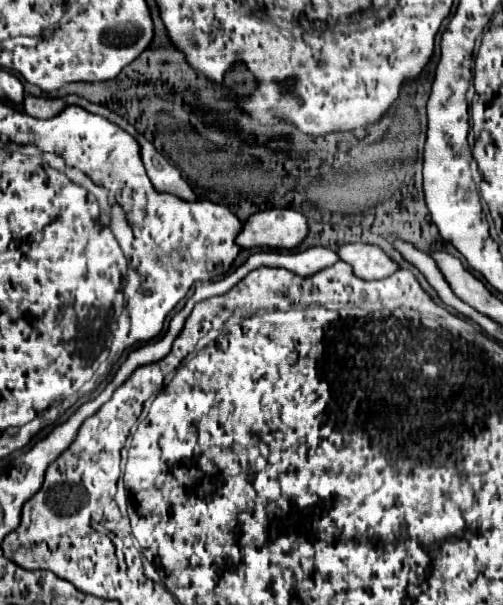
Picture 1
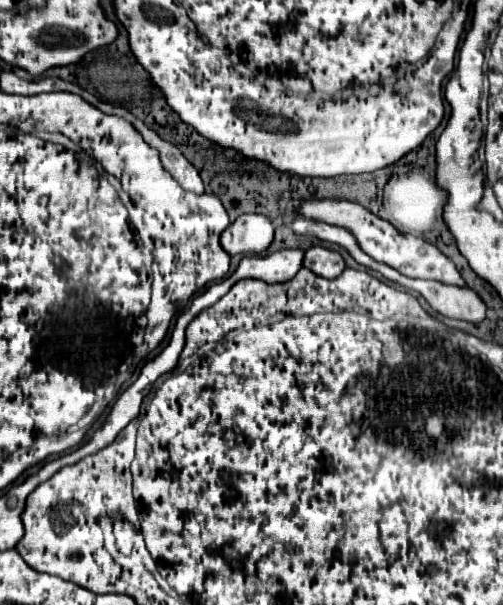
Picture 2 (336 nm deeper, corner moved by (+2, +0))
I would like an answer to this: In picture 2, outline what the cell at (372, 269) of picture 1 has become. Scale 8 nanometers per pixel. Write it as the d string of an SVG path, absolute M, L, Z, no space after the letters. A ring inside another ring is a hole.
M314 245L310 249L306 249L304 253L304 261L302 267L310 269L312 273L324 277L324 279L334 279L342 273L344 269L344 261L336 251L328 251L320 245Z

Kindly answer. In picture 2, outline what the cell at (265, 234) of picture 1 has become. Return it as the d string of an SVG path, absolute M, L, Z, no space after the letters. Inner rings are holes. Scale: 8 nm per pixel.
M240 215L220 235L220 245L228 255L260 255L274 239L272 221L266 215Z

